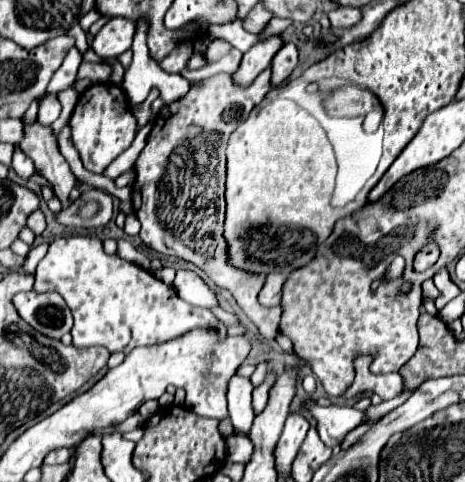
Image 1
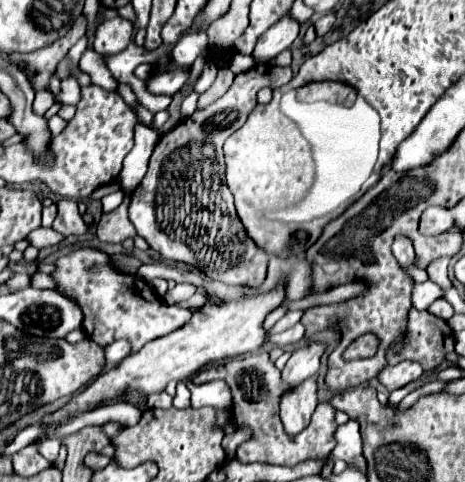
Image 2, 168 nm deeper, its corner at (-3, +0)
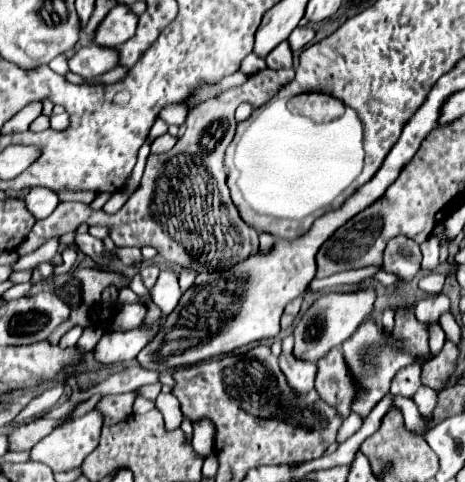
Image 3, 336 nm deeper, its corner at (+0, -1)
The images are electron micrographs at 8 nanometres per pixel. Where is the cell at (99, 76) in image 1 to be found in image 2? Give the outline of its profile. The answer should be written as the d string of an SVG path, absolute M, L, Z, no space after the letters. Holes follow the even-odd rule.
M69 77L61 81L61 91L59 91L59 95L55 95L53 93L53 99L55 99L55 103L59 103L59 105L75 105L77 101L80 99L80 85L79 84L71 84L77 83L78 81L74 77Z

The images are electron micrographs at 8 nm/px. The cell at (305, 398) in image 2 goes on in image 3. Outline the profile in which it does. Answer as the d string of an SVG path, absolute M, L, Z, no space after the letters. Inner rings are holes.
M290 354L290 356L280 356L280 370L284 372L288 386L292 386L296 394L308 394L308 390L314 388L316 364L300 362Z

